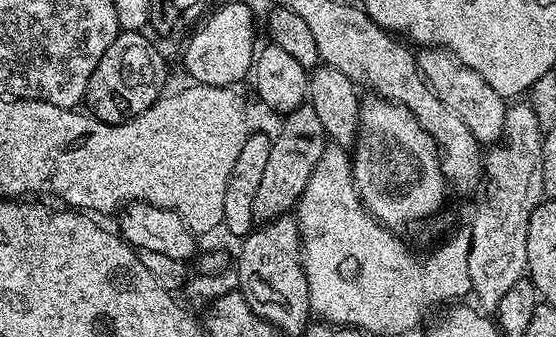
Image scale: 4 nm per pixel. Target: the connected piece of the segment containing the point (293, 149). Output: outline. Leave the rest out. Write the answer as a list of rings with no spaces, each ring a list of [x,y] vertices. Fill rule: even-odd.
[[[304,103],[288,112],[285,119],[287,122],[284,123],[283,130],[274,134],[269,159],[257,187],[257,199],[253,199],[253,219],[256,223],[276,221],[298,206],[309,183],[309,175],[313,175],[313,167],[317,167],[329,143],[329,138],[321,127],[321,119],[317,119],[317,111],[313,111],[310,103]]]

